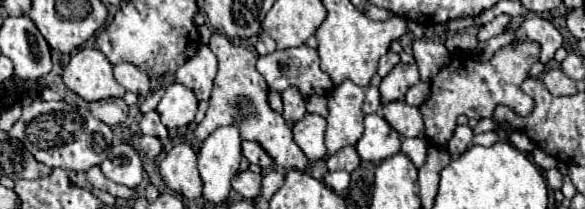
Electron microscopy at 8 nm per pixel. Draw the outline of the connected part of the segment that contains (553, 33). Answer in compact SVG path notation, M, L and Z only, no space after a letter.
M528 17L524 19L516 29L518 41L538 41L540 43L540 61L548 63L556 49L562 47L562 35L560 31L542 17Z

